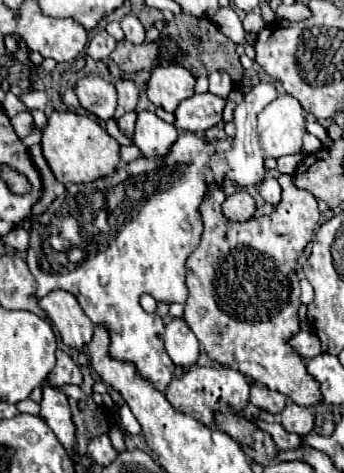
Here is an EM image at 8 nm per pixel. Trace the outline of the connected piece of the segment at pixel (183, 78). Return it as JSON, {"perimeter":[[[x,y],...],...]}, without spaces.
{"perimeter":[[[180,64],[158,66],[146,86],[148,100],[166,112],[176,112],[182,100],[194,96],[196,78]]]}

